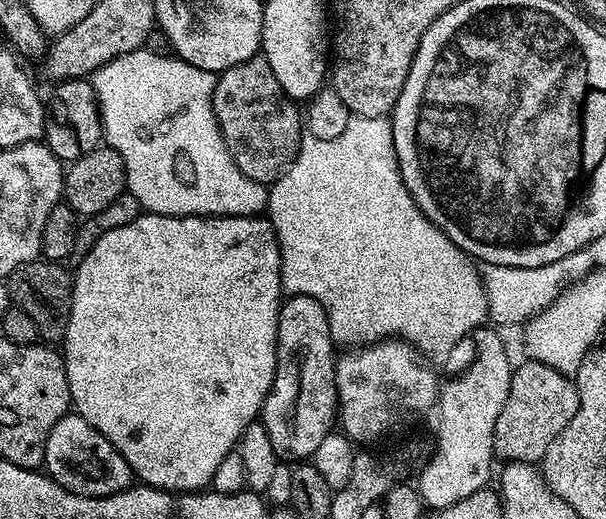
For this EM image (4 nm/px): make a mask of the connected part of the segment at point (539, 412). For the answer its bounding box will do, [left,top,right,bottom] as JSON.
[493,359,579,463]

